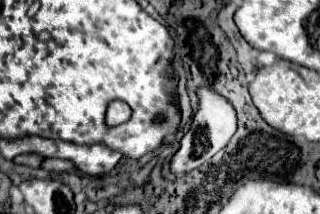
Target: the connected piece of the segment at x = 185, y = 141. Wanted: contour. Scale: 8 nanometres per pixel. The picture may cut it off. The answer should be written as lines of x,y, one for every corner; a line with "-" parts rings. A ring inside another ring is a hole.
200,85
196,89
196,95
198,95
198,109
194,111
192,125
190,125
188,133
182,137
178,153
172,157
174,173
188,173
188,171
200,167
210,157
214,157
220,149
224,149
226,143
230,141
230,137
236,133
238,119
236,119
234,107
230,105
230,101
226,101
226,97
220,97
220,93
216,89
210,89
210,85

